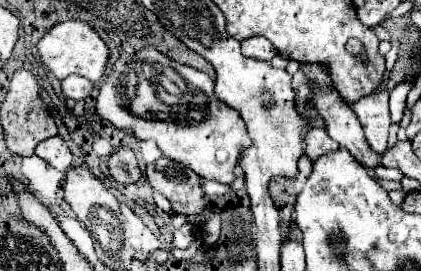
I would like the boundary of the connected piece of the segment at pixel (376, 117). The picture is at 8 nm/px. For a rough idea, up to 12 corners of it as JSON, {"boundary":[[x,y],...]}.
{"boundary":[[388,93],[352,103],[372,151],[388,143]]}

